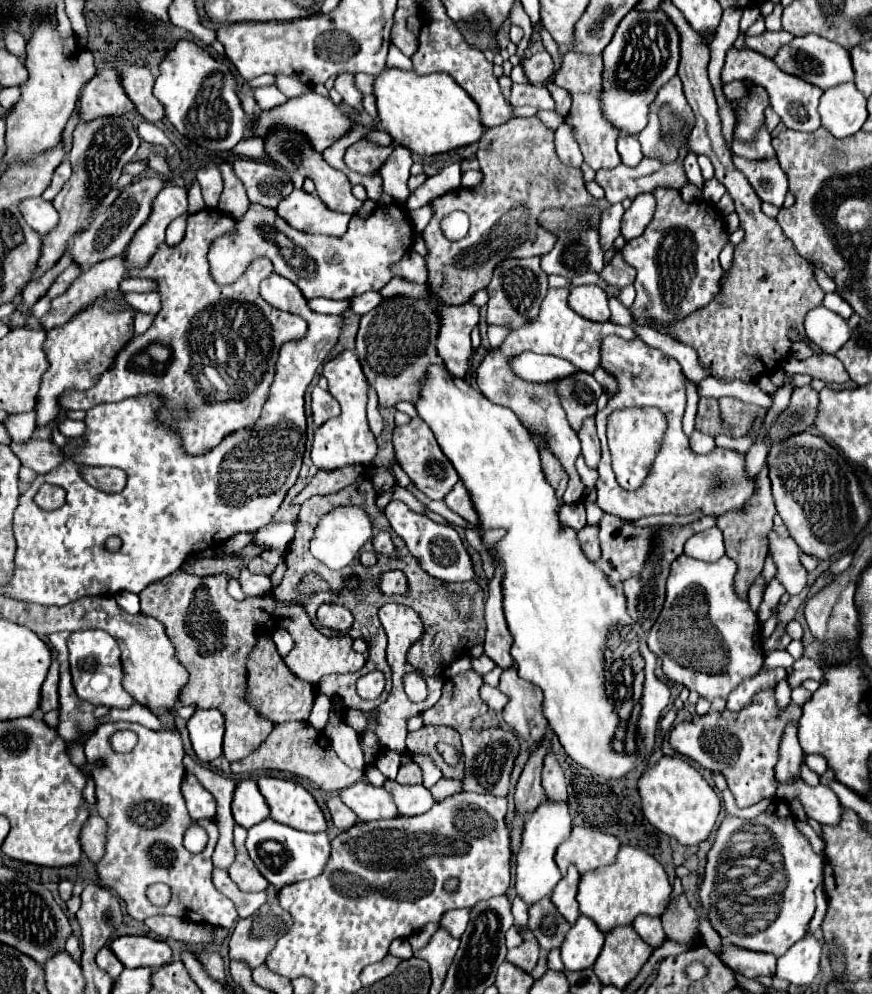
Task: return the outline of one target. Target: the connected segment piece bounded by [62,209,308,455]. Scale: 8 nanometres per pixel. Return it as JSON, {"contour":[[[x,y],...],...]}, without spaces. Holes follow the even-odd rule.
{"contour":[[[202,209],[202,211],[188,217],[186,235],[176,247],[160,245],[158,251],[154,253],[154,257],[150,259],[148,267],[130,273],[134,277],[154,277],[160,283],[158,293],[162,299],[162,309],[154,317],[154,323],[150,325],[150,329],[146,333],[134,337],[130,341],[130,345],[126,345],[116,355],[114,367],[100,377],[100,381],[98,381],[98,385],[94,385],[94,389],[88,389],[84,393],[70,393],[70,395],[62,397],[64,409],[88,411],[94,405],[124,401],[124,399],[138,395],[138,393],[150,393],[150,391],[162,393],[164,395],[162,423],[178,429],[178,433],[184,439],[184,449],[190,455],[202,455],[202,453],[214,449],[226,435],[230,435],[238,429],[244,429],[244,427],[252,427],[256,423],[256,419],[260,417],[260,409],[268,397],[268,389],[274,381],[274,365],[278,361],[280,347],[288,341],[304,339],[308,333],[308,325],[302,317],[284,313],[284,311],[268,305],[260,297],[258,285],[260,285],[262,277],[268,277],[272,273],[272,261],[266,257],[254,259],[248,265],[248,269],[242,273],[242,277],[230,285],[220,285],[212,279],[208,257],[206,257],[208,247],[216,237],[234,233],[236,231],[234,225],[236,225],[236,221],[226,217],[218,209]],[[202,361],[206,361],[206,365],[212,363],[218,371],[228,371],[228,373],[224,373],[224,377],[238,377],[238,385],[236,385],[238,397],[232,397],[228,401],[210,401],[204,395],[204,391],[198,385],[194,385],[194,379],[192,379],[192,377],[202,377],[200,375]]]}

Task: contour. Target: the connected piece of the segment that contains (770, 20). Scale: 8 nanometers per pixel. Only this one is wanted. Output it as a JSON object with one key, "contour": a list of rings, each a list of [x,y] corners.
{"contour":[[[776,5],[774,11],[772,11],[772,15],[766,17],[766,29],[770,29],[770,31],[782,29],[782,27],[780,27],[780,15],[782,15],[782,9],[784,9],[782,5]]]}

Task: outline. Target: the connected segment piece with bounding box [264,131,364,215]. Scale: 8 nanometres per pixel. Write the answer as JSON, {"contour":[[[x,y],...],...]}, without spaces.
{"contour":[[[282,131],[272,133],[270,137],[266,137],[264,145],[266,145],[266,151],[268,151],[284,169],[294,169],[294,171],[300,173],[302,177],[312,179],[314,185],[316,185],[318,197],[322,199],[322,203],[324,203],[328,209],[354,215],[354,213],[364,205],[364,201],[360,201],[360,199],[356,199],[356,197],[352,195],[352,185],[350,185],[350,181],[346,179],[346,175],[340,173],[340,171],[336,171],[336,169],[332,169],[332,167],[322,159],[320,153],[314,153],[314,149],[310,149],[310,143],[308,143],[306,139],[298,137],[298,133],[282,133]]]}

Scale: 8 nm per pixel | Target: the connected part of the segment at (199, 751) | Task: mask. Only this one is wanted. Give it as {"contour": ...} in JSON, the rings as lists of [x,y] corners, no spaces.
{"contour":[[[216,709],[196,711],[188,719],[188,733],[198,761],[210,763],[222,755],[224,717]]]}

